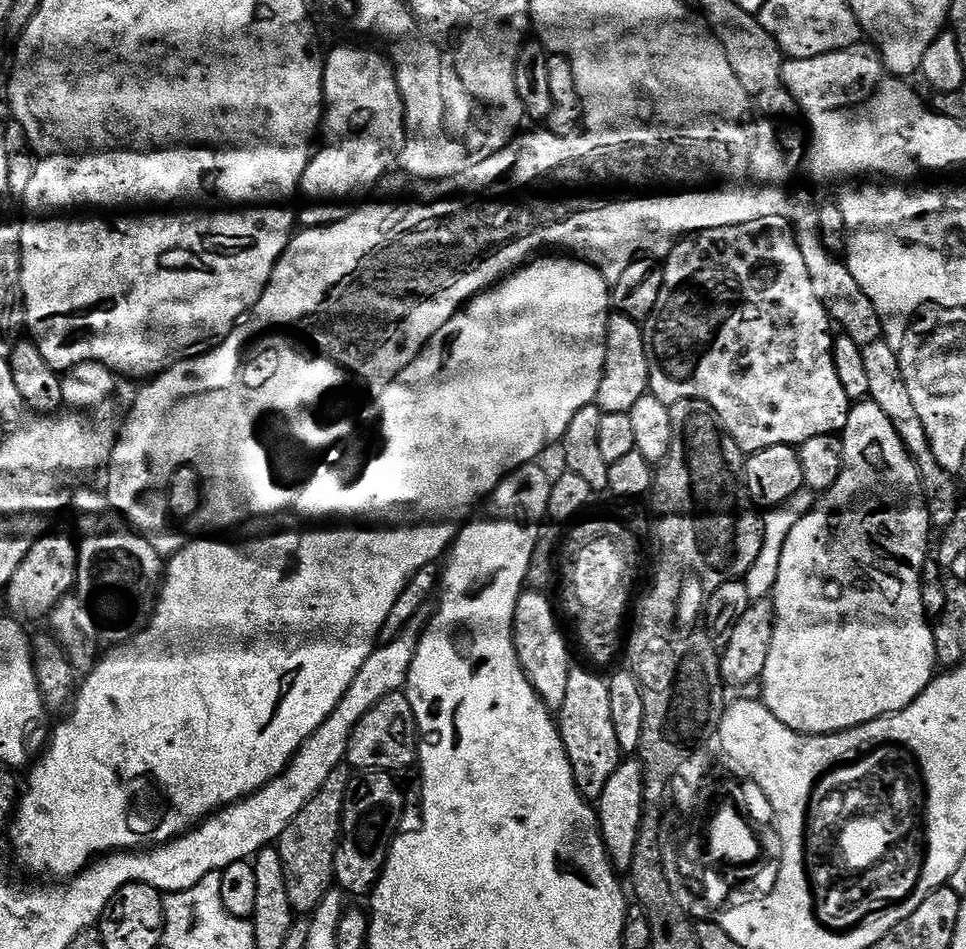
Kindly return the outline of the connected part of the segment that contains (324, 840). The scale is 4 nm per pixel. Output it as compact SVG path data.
M347 763L334 766L334 770L330 770L330 778L326 778L322 790L318 790L318 794L314 794L314 798L310 798L310 802L306 802L306 806L302 806L300 813L288 823L286 830L280 835L278 847L282 858L282 870L286 874L286 894L290 898L293 913L315 913L326 898L326 894L333 891L336 874L336 845L340 842L340 823L344 817L344 799L353 775L353 769Z

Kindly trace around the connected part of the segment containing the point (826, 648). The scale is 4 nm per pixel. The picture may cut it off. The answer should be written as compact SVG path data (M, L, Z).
M870 398L853 403L849 407L848 421L844 427L842 439L844 468L840 471L838 482L834 482L834 486L823 493L821 500L824 501L813 512L808 512L805 516L801 515L797 519L795 526L788 531L788 537L782 546L782 558L778 566L778 578L774 589L776 625L762 677L762 702L768 707L770 714L774 714L778 722L790 726L790 730L801 732L803 736L829 736L835 732L845 732L862 726L866 722L874 722L883 716L892 716L896 712L906 710L906 706L910 706L924 693L938 668L934 628L928 616L925 615L922 602L922 577L924 565L929 559L930 517L926 503L926 488L924 492L923 486L920 485L922 477L919 467L906 450L898 430L894 430L890 418L882 414L882 406L878 406Z

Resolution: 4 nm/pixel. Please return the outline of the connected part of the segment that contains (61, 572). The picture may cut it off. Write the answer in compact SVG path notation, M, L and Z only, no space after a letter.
M48 535L33 539L32 549L26 558L22 558L22 566L18 566L18 570L14 570L14 578L10 578L6 589L7 611L13 617L25 616L28 620L47 617L55 605L76 587L76 567L80 561L77 541L68 536Z

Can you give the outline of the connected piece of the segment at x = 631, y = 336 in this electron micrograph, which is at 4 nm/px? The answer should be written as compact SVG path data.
M621 312L609 315L608 333L604 345L606 346L604 373L594 403L600 407L603 413L629 413L632 411L634 402L638 402L638 398L647 396L650 392L648 386L650 362L648 361L648 351L646 350L641 321L630 318Z

